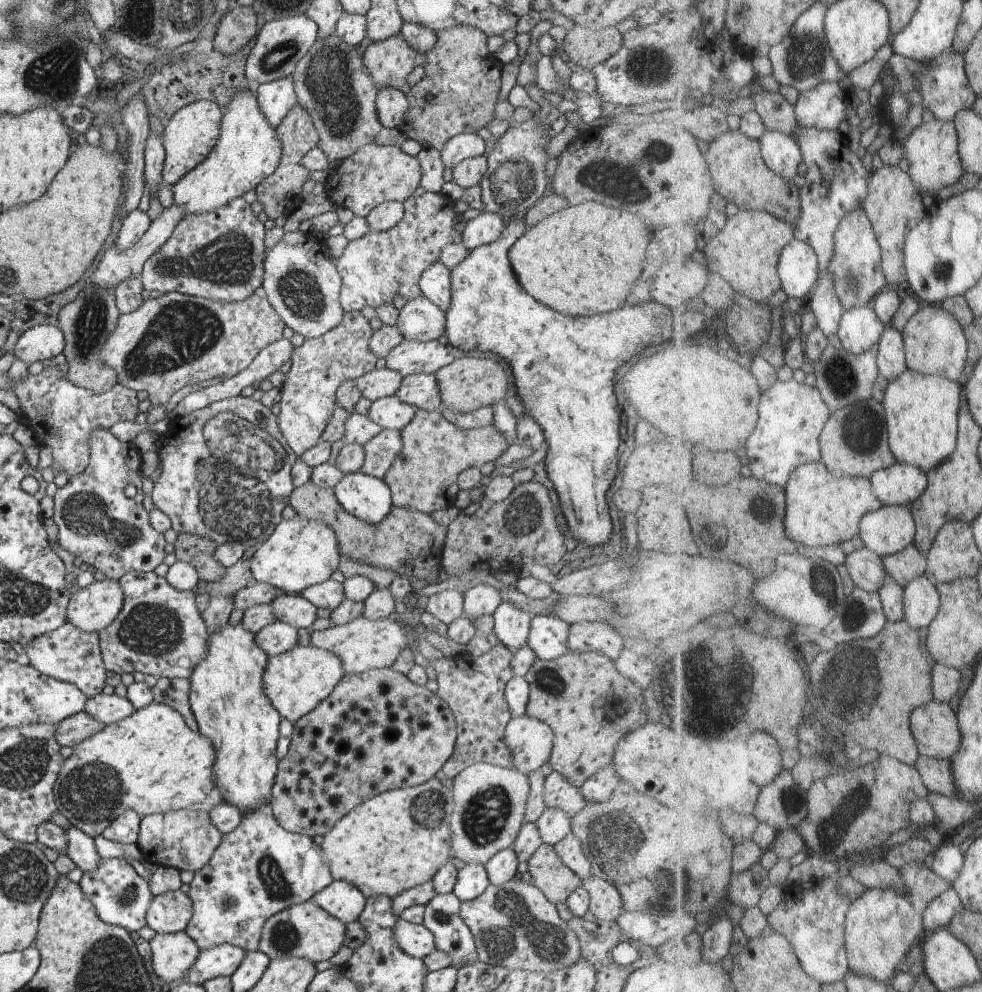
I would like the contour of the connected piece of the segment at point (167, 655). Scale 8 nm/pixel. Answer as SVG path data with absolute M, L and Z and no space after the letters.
M132 571L119 578L118 582L124 593L122 610L110 626L99 632L99 645L105 669L120 675L142 672L150 676L189 679L194 667L208 654L207 640L210 635L201 613L196 609L195 594L192 591L176 590L168 584L165 577L158 576L153 571Z

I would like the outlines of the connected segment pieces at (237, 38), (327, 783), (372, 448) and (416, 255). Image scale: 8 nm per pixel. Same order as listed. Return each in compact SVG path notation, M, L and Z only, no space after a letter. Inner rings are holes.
M235 7L217 28L213 48L225 55L236 54L256 37L256 13L250 7Z
M391 667L372 669L360 674L345 674L336 684L334 690L316 708L302 716L294 723L292 742L288 754L278 763L279 769L271 792L269 803L272 807L274 818L280 826L291 833L302 834L309 837L324 836L347 812L354 810L364 801L394 789L415 787L428 782L436 776L442 765L453 753L455 740L457 739L456 722L453 712L447 704L438 698L428 688L413 683L405 674L396 672Z
M382 429L363 444L365 461L360 472L383 479L403 447L401 431Z
M425 192L422 196L410 196L404 202L401 221L384 232L368 231L362 238L349 241L336 264L341 276L340 302L345 312L355 313L364 306L377 309L393 304L395 294L406 300L423 296L419 287L422 273L439 261L442 249L455 241L454 201L441 193Z

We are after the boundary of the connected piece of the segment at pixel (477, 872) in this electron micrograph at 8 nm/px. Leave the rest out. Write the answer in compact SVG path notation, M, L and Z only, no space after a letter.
M480 863L460 865L453 888L461 901L474 900L490 884L485 865Z

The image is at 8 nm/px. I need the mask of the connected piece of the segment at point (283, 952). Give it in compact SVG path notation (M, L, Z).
M310 900L272 915L262 927L258 949L271 960L299 958L316 963L332 958L342 948L344 936L346 925Z

